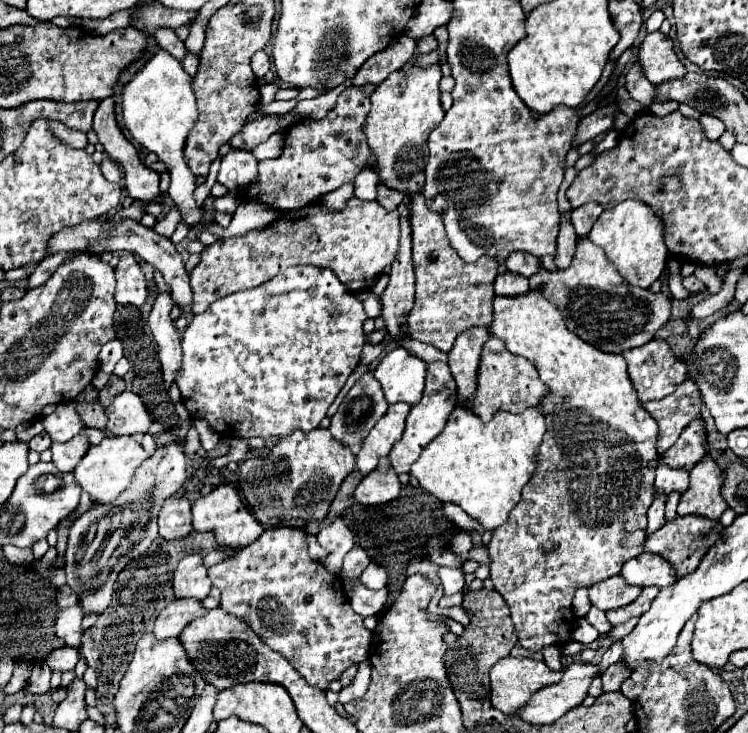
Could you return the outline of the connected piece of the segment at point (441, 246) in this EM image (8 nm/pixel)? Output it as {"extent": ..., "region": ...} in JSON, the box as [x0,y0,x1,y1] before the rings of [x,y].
{"extent":[409,194,499,352],"region":[[[423,194],[411,200],[411,228],[413,228],[413,262],[415,262],[415,304],[409,312],[409,336],[419,342],[433,344],[441,352],[449,352],[459,334],[473,326],[487,328],[493,320],[493,282],[499,274],[499,262],[483,256],[467,264],[445,240],[441,216],[425,206]]]}

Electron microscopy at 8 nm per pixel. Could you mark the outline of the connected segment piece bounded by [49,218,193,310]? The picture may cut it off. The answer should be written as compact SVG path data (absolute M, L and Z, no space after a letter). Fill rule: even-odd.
M105 218L89 220L89 222L83 222L77 226L69 226L69 228L61 228L57 234L53 234L53 238L49 238L49 254L57 254L63 250L85 250L85 248L89 248L93 254L103 254L103 252L133 254L133 256L139 256L141 260L153 264L157 270L161 270L165 282L171 286L175 304L181 310L189 310L189 306L193 302L193 294L191 294L191 286L189 286L189 274L183 266L181 254L175 250L173 242L169 238L159 236L155 230L145 228L143 224L139 224L135 220L121 220L121 222L111 226Z

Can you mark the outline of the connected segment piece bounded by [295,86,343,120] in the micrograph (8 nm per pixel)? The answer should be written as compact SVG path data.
M339 86L335 90L329 90L327 94L321 94L321 96L313 98L313 100L303 100L303 102L297 104L295 112L299 116L307 116L307 118L319 120L319 118L323 118L333 108L333 104L335 104L337 96L341 94L341 90L343 90L343 86Z

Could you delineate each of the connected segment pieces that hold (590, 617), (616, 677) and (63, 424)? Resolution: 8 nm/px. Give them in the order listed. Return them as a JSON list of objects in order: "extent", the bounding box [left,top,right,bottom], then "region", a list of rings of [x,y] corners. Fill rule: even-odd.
[{"extent":[585,606,613,634],"region":[[[595,606],[589,610],[589,614],[587,614],[585,618],[587,618],[587,622],[593,624],[601,634],[607,634],[607,632],[613,628],[613,626],[609,624],[609,620],[605,618],[605,612],[599,610],[599,608],[595,608]]]},{"extent":[601,660,629,692],"region":[[[621,660],[613,666],[609,666],[603,674],[601,674],[601,680],[603,680],[603,690],[605,692],[611,692],[611,690],[619,690],[619,686],[629,678],[629,670],[625,670],[625,666],[621,666]]]},{"extent":[43,402,85,442],"region":[[[63,402],[57,406],[57,412],[43,418],[43,426],[53,442],[67,442],[77,436],[85,424],[77,414],[75,402]]]}]

